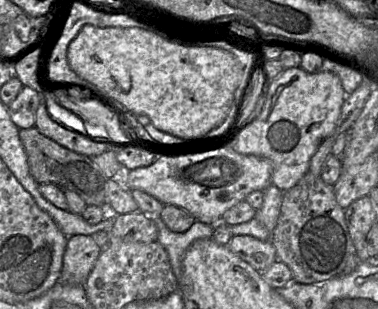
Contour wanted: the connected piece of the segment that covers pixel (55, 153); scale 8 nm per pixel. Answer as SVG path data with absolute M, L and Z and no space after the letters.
M35 127L19 129L19 137L25 149L30 173L39 184L55 184L63 190L72 190L80 195L87 205L105 204L107 178L92 158L69 150L41 134Z

